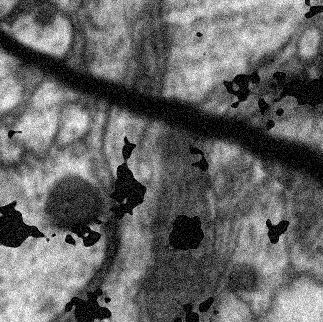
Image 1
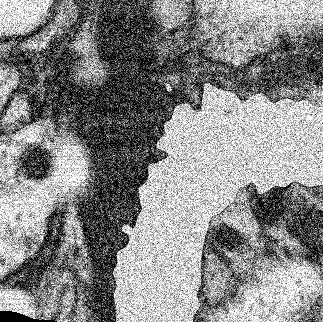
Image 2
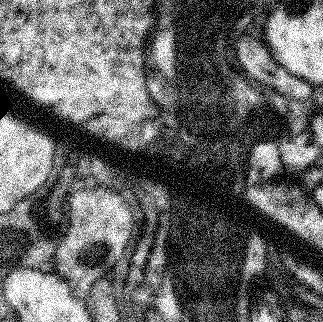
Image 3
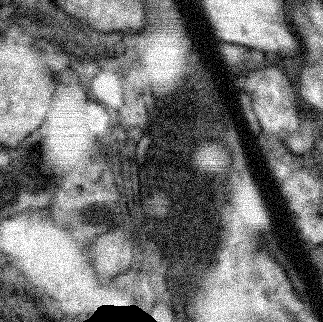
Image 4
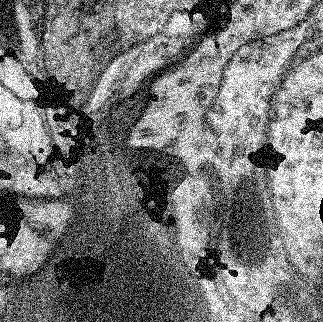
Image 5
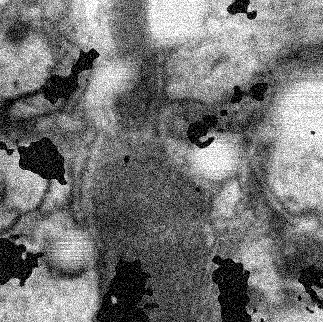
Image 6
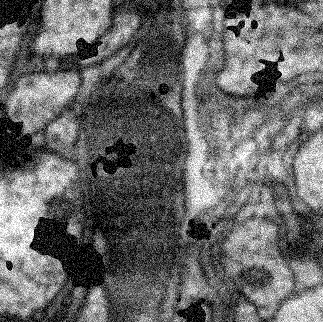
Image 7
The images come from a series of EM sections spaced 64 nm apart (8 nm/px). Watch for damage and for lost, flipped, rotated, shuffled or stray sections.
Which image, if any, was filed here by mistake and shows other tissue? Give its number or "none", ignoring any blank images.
5

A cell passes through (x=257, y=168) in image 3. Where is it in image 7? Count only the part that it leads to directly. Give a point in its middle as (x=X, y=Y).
(x=63, y=133)

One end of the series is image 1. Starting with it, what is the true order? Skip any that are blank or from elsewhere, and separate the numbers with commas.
1, 4, 6, 2, 3, 7

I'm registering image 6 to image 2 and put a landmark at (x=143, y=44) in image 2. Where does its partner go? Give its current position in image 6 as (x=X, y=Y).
(x=147, y=84)

